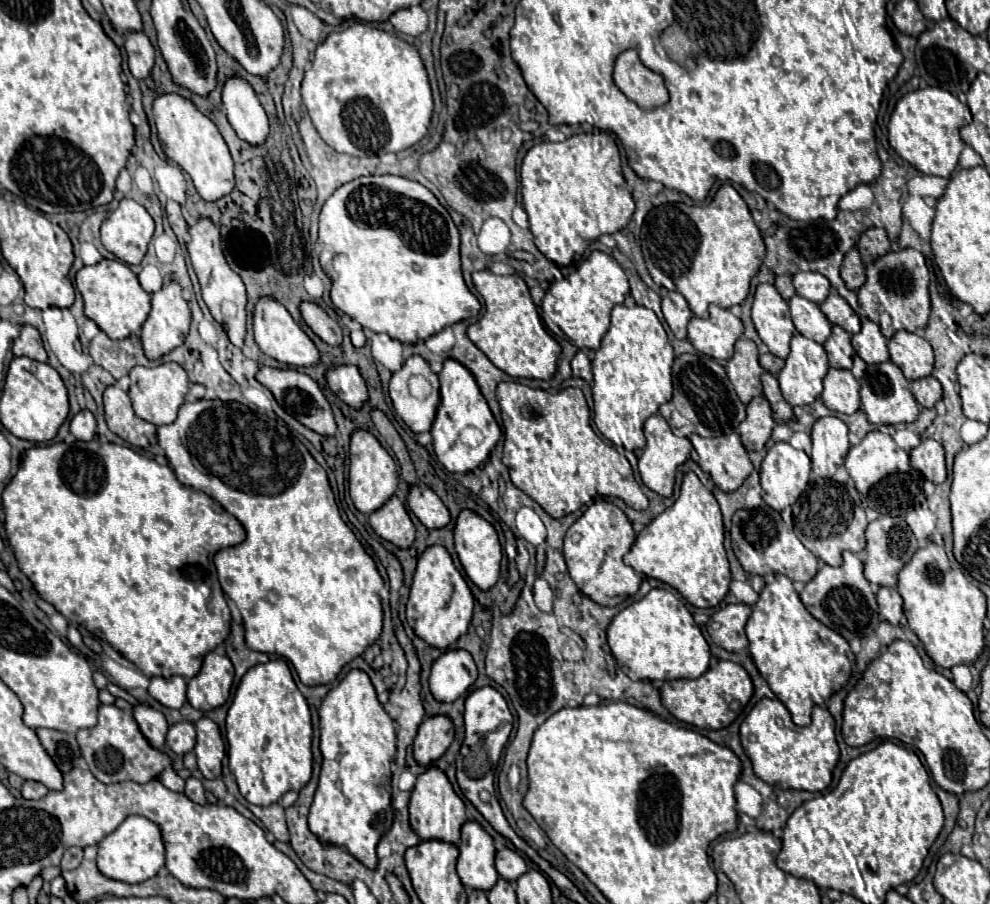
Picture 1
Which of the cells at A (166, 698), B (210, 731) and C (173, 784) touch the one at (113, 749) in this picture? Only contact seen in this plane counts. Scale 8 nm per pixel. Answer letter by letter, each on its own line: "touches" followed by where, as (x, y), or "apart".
A: apart
B: apart
C: touches (162, 771)

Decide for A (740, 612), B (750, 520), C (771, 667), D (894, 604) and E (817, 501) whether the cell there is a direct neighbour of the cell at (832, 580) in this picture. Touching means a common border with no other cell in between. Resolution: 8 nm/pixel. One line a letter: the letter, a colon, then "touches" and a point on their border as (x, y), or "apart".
A: apart
B: touches (813, 575)
C: touches (821, 621)
D: touches (877, 605)
E: touches (842, 559)

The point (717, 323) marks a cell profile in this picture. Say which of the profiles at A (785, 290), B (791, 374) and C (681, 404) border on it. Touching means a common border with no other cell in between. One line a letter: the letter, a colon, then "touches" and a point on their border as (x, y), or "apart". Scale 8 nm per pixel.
A: apart
B: apart
C: touches (710, 357)

